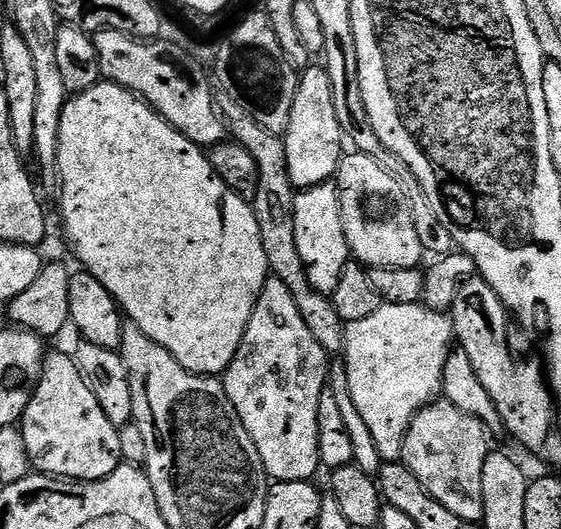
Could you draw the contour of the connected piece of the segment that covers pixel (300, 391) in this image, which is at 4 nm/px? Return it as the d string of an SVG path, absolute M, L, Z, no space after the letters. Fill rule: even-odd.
M270 275L263 283L255 311L251 311L251 323L247 323L243 343L239 351L235 351L235 359L231 359L225 369L223 384L227 399L231 399L243 427L247 427L247 435L251 435L259 451L266 474L274 482L312 482L317 469L322 468L319 455L319 399L327 392L325 380L329 377L329 361L330 354L319 347L315 335L307 331L307 323L303 323L303 315L299 315L299 307L295 307L295 295L291 295L291 290L278 277Z

